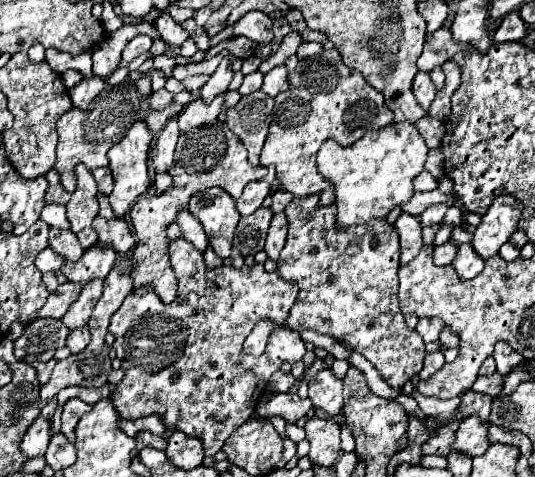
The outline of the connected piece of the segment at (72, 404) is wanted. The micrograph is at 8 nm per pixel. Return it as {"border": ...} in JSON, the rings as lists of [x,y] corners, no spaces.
{"border":[[[69,399],[65,405],[63,405],[63,427],[61,427],[61,433],[73,443],[75,441],[75,425],[79,423],[79,419],[91,411],[91,405],[83,403],[81,399]]]}

